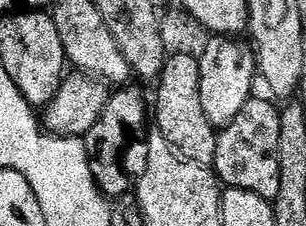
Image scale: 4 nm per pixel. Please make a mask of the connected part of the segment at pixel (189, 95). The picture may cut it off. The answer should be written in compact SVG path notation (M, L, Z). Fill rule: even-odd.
M178 55L166 64L162 87L158 90L158 110L162 113L161 130L173 144L182 148L194 161L210 164L218 156L218 135L202 99L202 64L192 55Z

